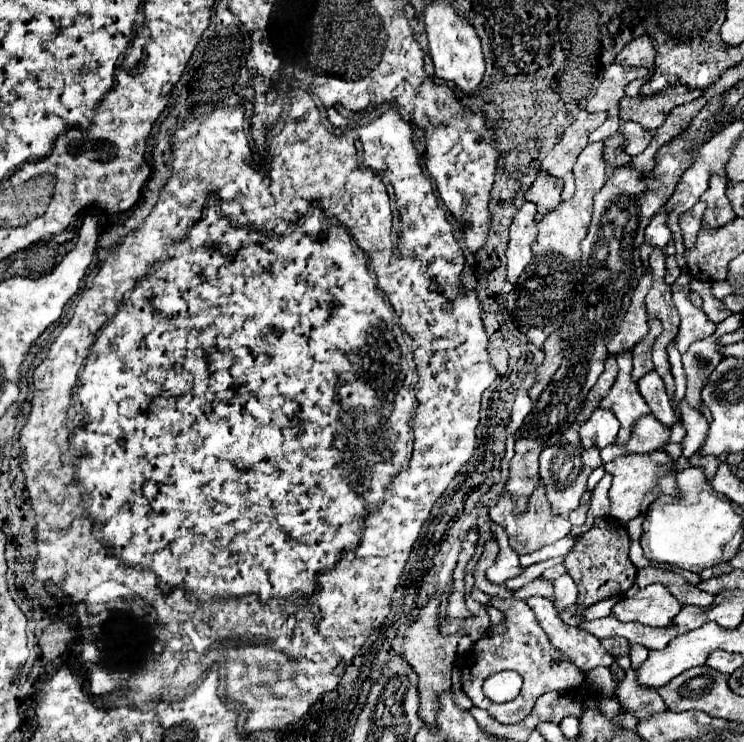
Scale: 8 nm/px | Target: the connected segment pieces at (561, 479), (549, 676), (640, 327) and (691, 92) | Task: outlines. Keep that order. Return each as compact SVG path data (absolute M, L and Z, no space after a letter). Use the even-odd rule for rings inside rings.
M570 428L570 432L564 432L562 438L554 446L546 448L540 454L540 478L542 478L542 484L546 488L546 498L550 500L552 512L556 516L564 516L564 514L578 508L580 498L586 492L588 476L598 466L602 466L600 450L598 448L588 448L588 450L582 448L578 432L574 428Z
M492 598L492 606L498 608L504 618L506 618L506 626L508 632L502 636L484 636L482 640L478 640L470 652L466 652L464 656L464 664L462 666L462 690L468 694L468 698L474 702L474 706L486 710L490 716L494 716L498 722L502 724L516 724L520 720L524 720L524 716L528 716L536 704L536 698L552 692L552 690L570 690L570 688L578 688L584 682L584 672L574 666L562 652L558 652L546 632L542 630L542 626L538 624L532 608L524 600L516 600L516 598ZM502 670L516 670L522 678L522 690L516 696L514 702L508 704L494 704L490 702L484 694L482 694L482 682L494 674L494 672L502 672Z
M648 270L632 294L632 304L618 328L618 334L608 344L608 352L614 356L632 350L648 332L648 314L646 314L644 298L652 286L650 278L652 278L652 272Z
M686 84L668 86L654 96L638 96L620 100L620 118L624 122L638 122L648 130L656 130L668 118L670 110L678 104L692 102L702 96L702 90L688 88Z

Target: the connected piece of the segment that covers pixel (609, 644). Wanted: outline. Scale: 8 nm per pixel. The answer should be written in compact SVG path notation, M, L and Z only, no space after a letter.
M611 637L604 638L602 640L602 644L604 644L604 648L608 650L608 652L612 652L612 654L621 654L621 655L629 655L630 651L622 651L628 648L629 643L625 638L622 637Z

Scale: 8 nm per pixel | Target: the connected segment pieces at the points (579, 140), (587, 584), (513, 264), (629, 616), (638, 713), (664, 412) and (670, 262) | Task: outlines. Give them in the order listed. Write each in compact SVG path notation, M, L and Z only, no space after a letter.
M582 110L582 112L578 114L578 120L564 130L562 140L560 140L560 142L552 148L552 152L544 158L542 170L550 172L552 176L556 176L556 178L560 178L560 180L564 182L562 200L570 200L570 198L574 196L572 166L576 164L578 154L586 148L590 132L596 130L604 120L606 120L606 114L604 114L604 112L592 114L592 112Z
M612 516L598 518L594 522L594 528L582 536L576 538L574 548L568 552L564 566L568 574L574 578L580 598L576 600L576 606L588 608L600 600L606 600L610 596L618 596L624 590L628 590L636 580L636 566L628 558L630 550L630 538L622 522L614 520Z
M524 202L510 224L510 240L508 240L508 282L516 284L522 270L528 266L532 252L530 246L536 240L536 204Z
M652 584L642 588L632 598L622 598L610 610L610 616L620 622L642 622L646 626L666 626L678 612L682 604L662 586Z
M632 668L626 670L624 680L618 684L618 698L622 702L622 708L630 712L636 720L644 720L652 714L666 710L664 700L654 688L642 688L638 682L634 682Z
M648 372L640 382L638 382L638 390L642 394L642 398L646 400L646 404L650 406L650 410L654 412L654 416L668 428L672 428L676 424L676 414L670 406L668 394L664 390L662 378L656 372Z
M672 240L664 248L664 254L666 254L666 284L672 286L674 280L680 276L680 268L676 264L676 258L674 258L674 242Z

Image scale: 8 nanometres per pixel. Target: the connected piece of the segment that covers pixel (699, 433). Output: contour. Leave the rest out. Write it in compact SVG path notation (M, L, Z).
M686 398L680 400L680 412L682 412L682 424L686 426L686 432L688 432L686 438L684 438L684 442L682 442L682 446L684 446L684 456L690 458L690 456L696 454L696 452L700 450L700 446L704 444L706 432L708 432L708 422L706 422L706 418L704 418L698 410L694 410L694 408L686 402Z

